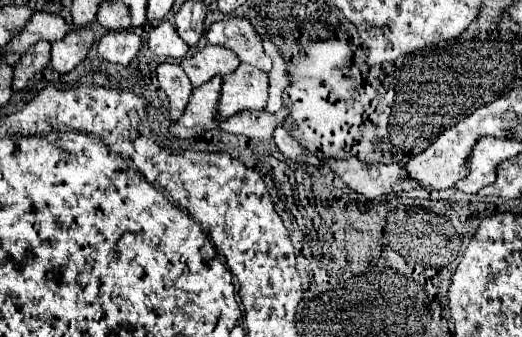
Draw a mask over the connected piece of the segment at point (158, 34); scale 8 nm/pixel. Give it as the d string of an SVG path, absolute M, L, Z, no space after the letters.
M161 21L159 25L153 25L149 29L147 47L155 55L165 59L183 59L185 53L189 51L189 47L185 45L185 41L181 41L171 21Z

